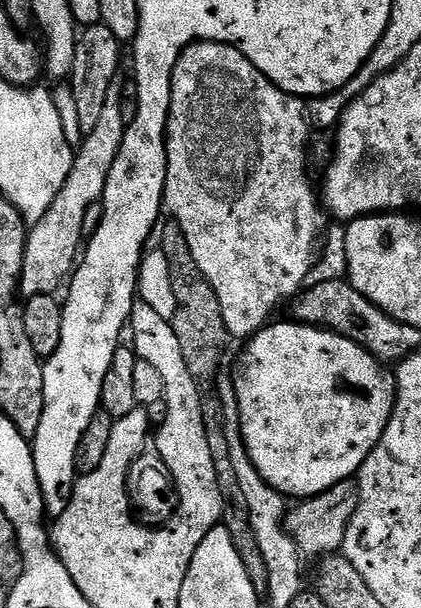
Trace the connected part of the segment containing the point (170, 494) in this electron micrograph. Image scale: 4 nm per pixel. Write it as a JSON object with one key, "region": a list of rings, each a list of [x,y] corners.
{"region":[[[152,420],[145,425],[141,442],[129,465],[125,465],[121,493],[125,493],[125,517],[129,517],[129,525],[141,529],[141,533],[166,533],[173,521],[177,521],[177,513],[181,513],[181,480],[173,473],[173,465],[169,465],[169,457],[165,457],[161,449],[161,436],[155,432]]]}

